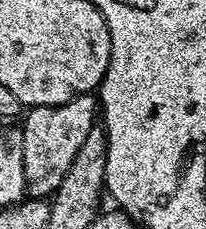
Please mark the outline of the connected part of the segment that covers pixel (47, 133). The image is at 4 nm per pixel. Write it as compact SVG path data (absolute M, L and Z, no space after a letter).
M91 93L78 95L65 101L60 107L33 107L26 114L27 195L51 197L61 185L65 173L69 173L69 165L73 165L73 157L77 157L77 149L81 149L85 137L89 137L91 128L96 126L97 99Z

